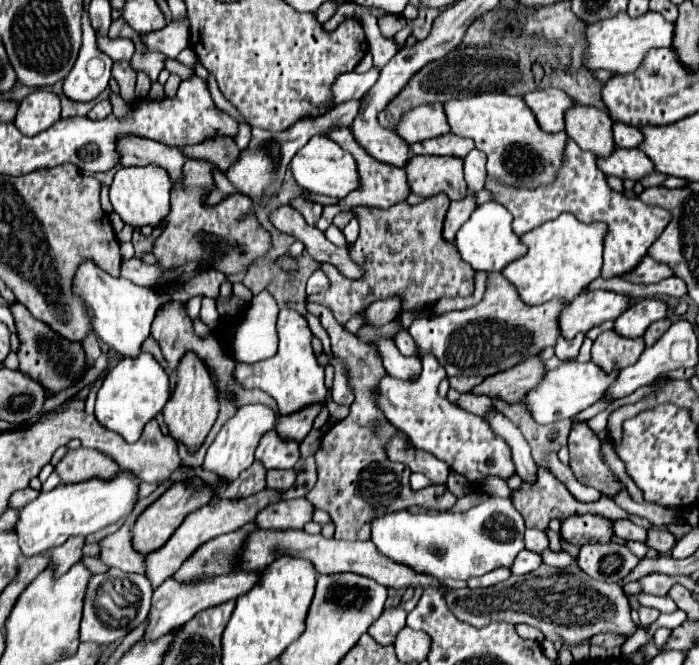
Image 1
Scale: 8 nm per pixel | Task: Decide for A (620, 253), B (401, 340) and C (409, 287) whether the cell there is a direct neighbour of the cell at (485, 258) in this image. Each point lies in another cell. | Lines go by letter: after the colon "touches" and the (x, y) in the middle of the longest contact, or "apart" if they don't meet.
A: touches (511, 216)
B: apart
C: touches (461, 259)

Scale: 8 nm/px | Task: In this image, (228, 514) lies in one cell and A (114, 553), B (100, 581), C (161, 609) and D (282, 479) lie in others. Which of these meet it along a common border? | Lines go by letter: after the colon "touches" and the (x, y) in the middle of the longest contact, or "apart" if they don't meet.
A: touches (144, 565)
B: touches (150, 581)
C: touches (163, 581)
D: touches (274, 490)

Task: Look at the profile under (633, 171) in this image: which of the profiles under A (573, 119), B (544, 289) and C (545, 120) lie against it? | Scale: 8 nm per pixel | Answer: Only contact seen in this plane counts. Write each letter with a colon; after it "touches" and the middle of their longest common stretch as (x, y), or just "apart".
A: touches (607, 156)
B: apart
C: apart

